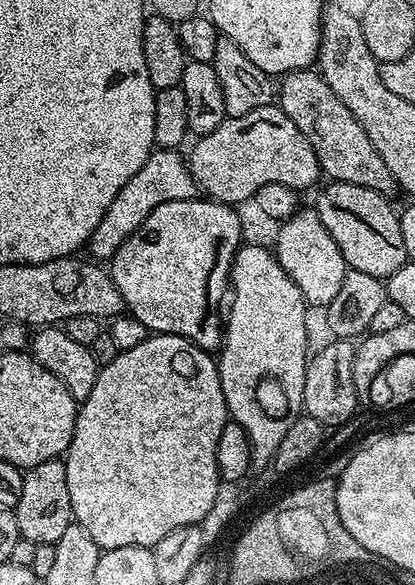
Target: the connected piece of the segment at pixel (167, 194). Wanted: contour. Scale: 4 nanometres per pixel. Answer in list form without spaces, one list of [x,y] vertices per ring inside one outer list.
[[[176,149],[153,150],[146,165],[142,165],[142,169],[138,169],[138,173],[134,173],[134,177],[130,177],[130,181],[126,181],[122,189],[118,189],[118,197],[110,201],[110,209],[102,213],[102,221],[98,221],[94,233],[90,233],[88,238],[86,251],[89,251],[87,254],[93,260],[111,260],[122,241],[126,241],[126,237],[130,237],[130,233],[134,233],[134,229],[138,229],[138,225],[142,225],[142,221],[146,221],[146,217],[150,217],[150,213],[154,213],[158,205],[166,205],[166,201],[197,198],[198,188],[188,168],[188,160],[180,153]]]

